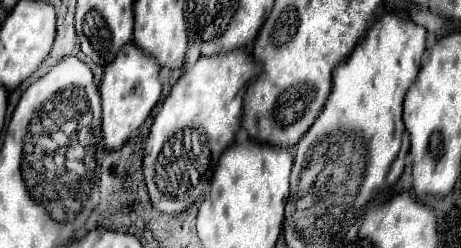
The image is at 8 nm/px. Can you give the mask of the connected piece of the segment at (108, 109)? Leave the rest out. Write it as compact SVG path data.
M125 44L115 60L105 66L101 84L99 84L101 104L103 104L103 140L109 150L121 148L133 130L137 130L153 106L161 98L161 82L159 82L159 64L153 56L141 52L135 44Z

